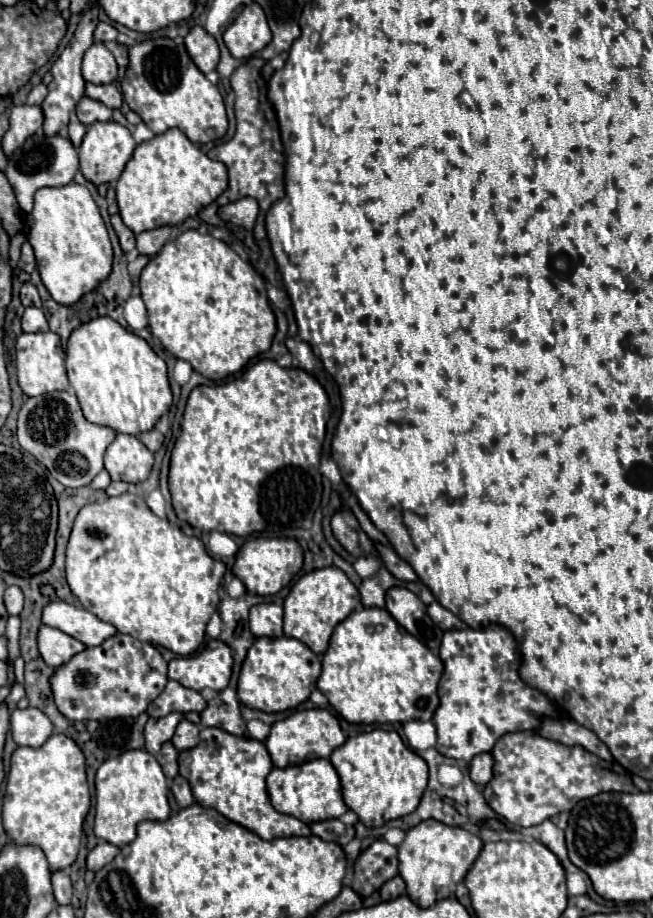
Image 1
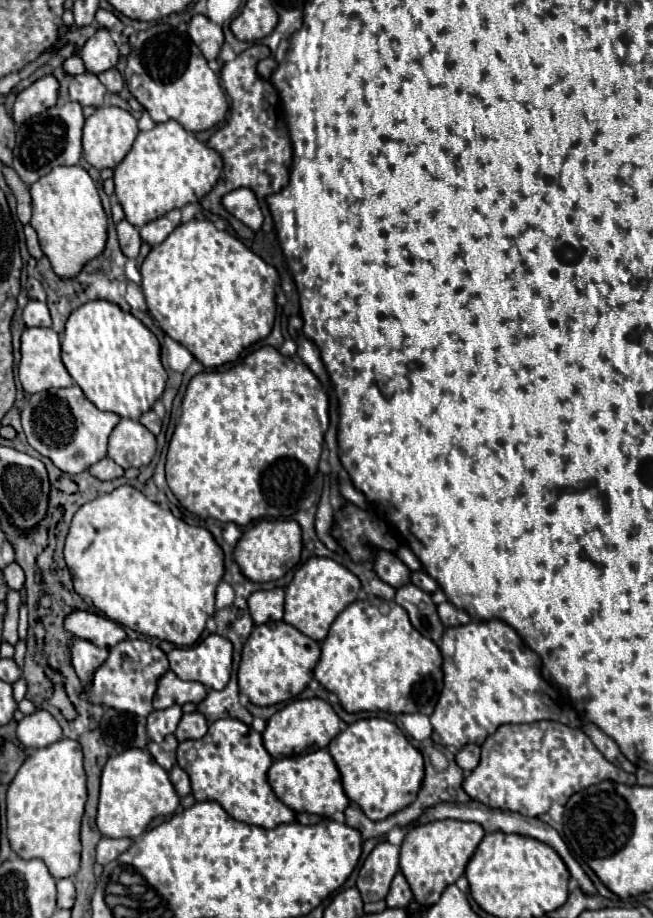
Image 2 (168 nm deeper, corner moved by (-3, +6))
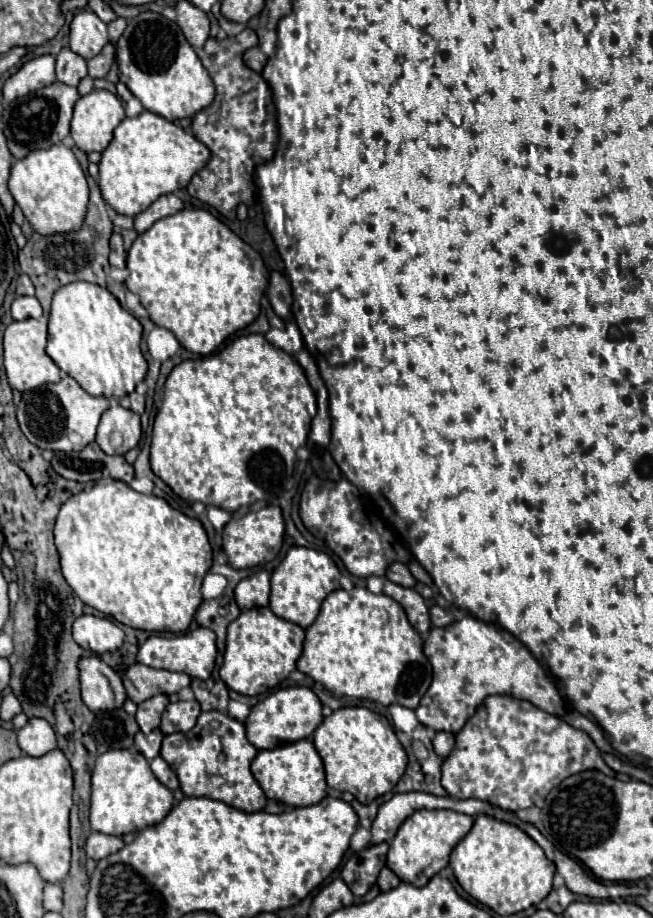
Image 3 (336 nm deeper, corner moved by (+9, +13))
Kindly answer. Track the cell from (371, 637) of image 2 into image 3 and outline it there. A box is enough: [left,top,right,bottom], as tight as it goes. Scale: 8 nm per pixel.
[297,586,431,710]

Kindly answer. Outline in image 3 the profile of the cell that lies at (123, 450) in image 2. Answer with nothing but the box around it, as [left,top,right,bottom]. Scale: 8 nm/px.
[95,400,141,454]

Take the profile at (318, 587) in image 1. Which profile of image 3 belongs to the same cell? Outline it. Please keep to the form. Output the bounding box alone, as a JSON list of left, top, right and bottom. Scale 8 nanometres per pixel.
[269,546,339,628]

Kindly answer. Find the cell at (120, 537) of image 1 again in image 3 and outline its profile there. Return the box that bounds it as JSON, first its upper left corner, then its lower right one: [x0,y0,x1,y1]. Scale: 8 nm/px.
[55,480,211,632]

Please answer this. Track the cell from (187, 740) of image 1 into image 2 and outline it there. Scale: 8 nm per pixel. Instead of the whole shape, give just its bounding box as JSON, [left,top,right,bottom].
[175,711,207,741]

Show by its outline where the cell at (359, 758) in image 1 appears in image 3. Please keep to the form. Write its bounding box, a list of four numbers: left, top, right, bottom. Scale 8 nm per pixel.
[313,706,407,802]

